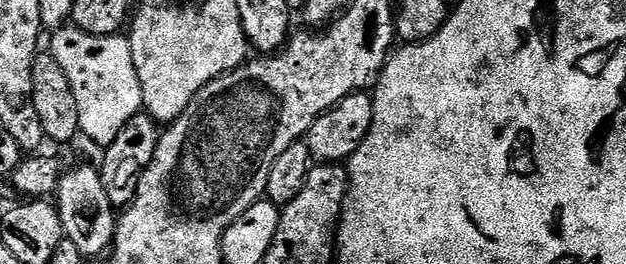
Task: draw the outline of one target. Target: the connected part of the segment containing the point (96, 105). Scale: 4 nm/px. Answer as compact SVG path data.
M73 25L66 26L52 37L49 54L56 59L57 64L65 73L65 77L69 77L69 85L73 85L73 97L77 97L79 130L82 138L92 139L99 149L106 149L129 125L131 119L143 111L141 81L137 81L137 69L133 65L131 40L123 33L109 37L97 37L77 29Z

